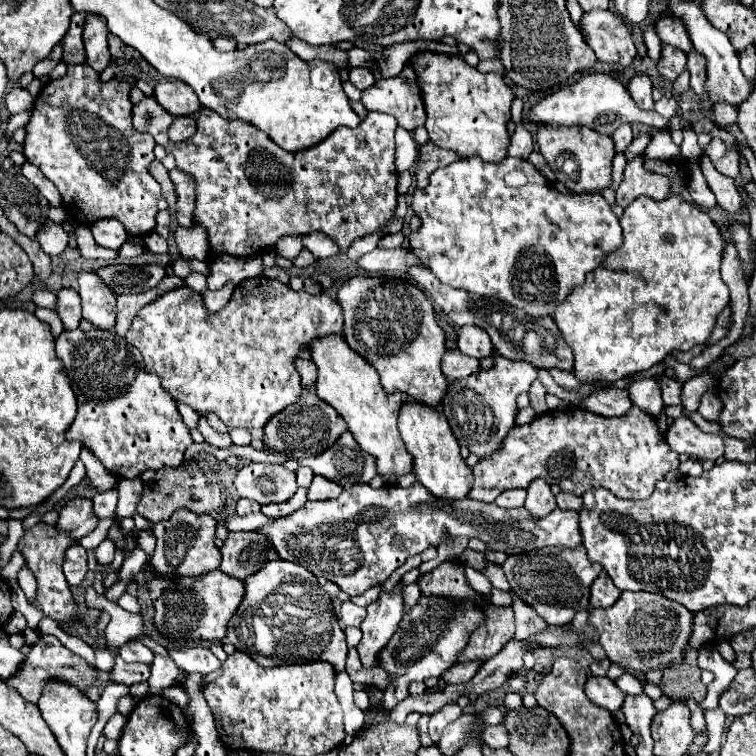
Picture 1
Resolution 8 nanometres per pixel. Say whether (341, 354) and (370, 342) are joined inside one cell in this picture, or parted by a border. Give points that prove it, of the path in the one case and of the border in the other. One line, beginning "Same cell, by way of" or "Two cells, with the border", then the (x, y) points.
Two cells, with the border (342, 334), (345, 335), (347, 344), (356, 353), (361, 354), (365, 360), (368, 360), (369, 364), (377, 370), (382, 389), (389, 394)

